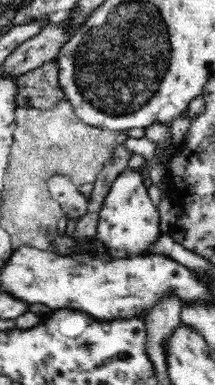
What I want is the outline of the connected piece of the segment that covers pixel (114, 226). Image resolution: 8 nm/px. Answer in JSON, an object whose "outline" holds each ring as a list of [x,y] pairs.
{"outline":[[[122,170],[110,186],[102,203],[97,224],[97,239],[109,250],[120,255],[151,254],[150,246],[161,235],[158,208],[148,195],[148,183],[140,172]]]}

